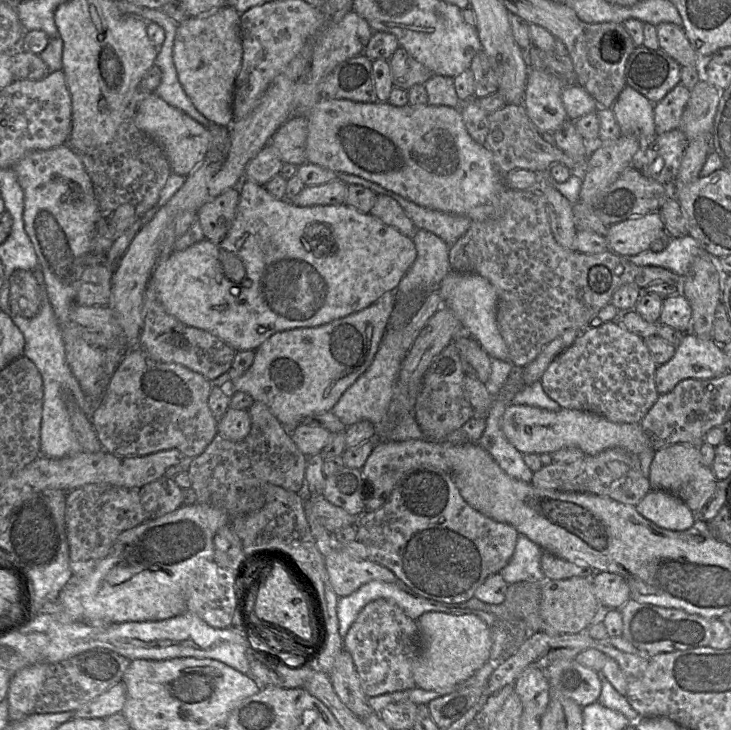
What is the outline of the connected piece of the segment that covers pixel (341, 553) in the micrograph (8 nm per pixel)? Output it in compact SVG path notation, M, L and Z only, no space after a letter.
M335 543L325 557L325 566L335 594L349 596L372 581L398 584L400 581L388 568L371 560L355 559Z

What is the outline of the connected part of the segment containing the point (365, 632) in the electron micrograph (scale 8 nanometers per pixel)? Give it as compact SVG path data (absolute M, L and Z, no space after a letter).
M378 599L368 603L344 637L343 650L351 655L367 698L416 687L412 665L420 651L417 621L408 617L393 601Z

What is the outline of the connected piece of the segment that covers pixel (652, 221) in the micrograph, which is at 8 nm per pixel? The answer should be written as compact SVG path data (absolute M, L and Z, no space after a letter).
M654 211L610 225L605 238L609 250L630 257L649 249L663 231L666 230L661 215Z

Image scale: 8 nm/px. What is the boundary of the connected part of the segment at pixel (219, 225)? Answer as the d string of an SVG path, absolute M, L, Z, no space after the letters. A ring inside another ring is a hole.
M238 187L230 188L204 204L196 213L205 238L218 243L227 235L239 202Z

